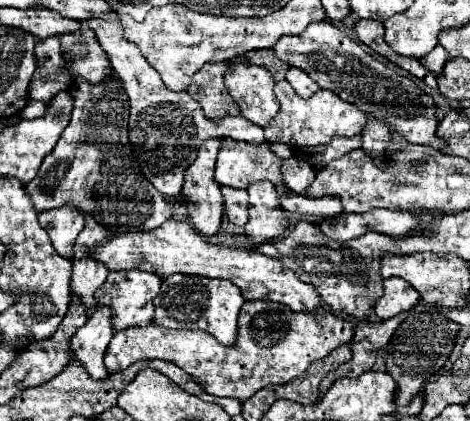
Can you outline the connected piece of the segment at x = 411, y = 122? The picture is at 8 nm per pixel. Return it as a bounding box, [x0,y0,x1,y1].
[273,20,447,150]

